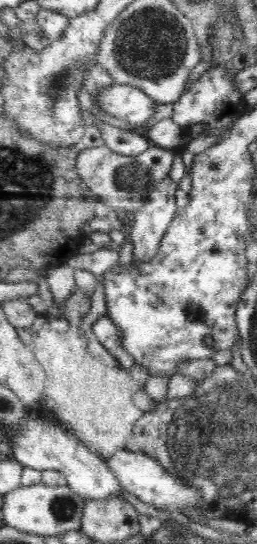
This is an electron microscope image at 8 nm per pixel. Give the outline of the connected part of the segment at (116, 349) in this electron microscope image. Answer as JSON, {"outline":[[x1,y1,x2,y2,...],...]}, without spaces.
{"outline":[[106,316,98,318,92,326,92,331,94,338,116,357,120,368,131,372,130,370,135,363,134,357,122,346,122,336,114,322]]}

